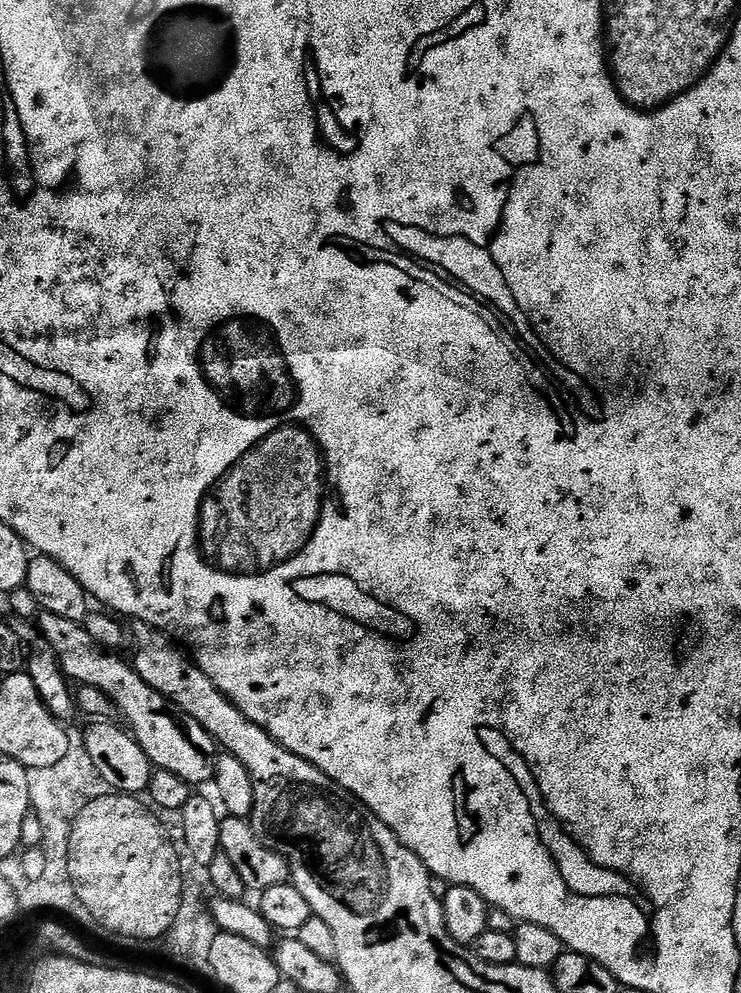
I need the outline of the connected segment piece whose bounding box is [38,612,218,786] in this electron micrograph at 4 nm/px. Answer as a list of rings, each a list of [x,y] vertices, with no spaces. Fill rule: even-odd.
[[[41,612],[38,627],[57,655],[57,662],[67,679],[72,682],[77,680],[77,685],[106,694],[113,709],[124,715],[123,723],[130,729],[138,746],[148,755],[152,766],[161,772],[174,774],[193,786],[204,784],[207,780],[209,783],[215,777],[218,745],[211,734],[201,724],[194,722],[190,714],[181,712],[162,694],[158,694],[158,690],[146,686],[129,661],[127,664],[120,654],[94,642],[87,627],[70,622],[70,618],[58,618],[58,614]]]

